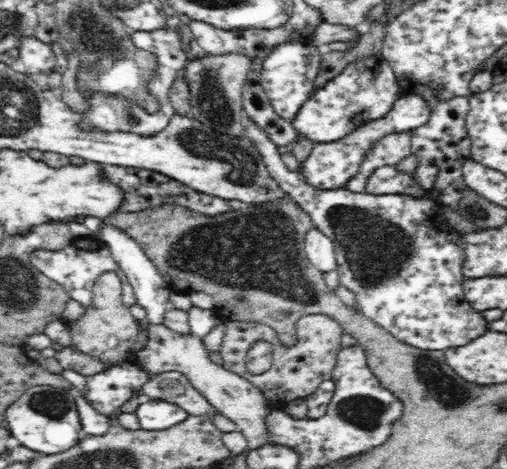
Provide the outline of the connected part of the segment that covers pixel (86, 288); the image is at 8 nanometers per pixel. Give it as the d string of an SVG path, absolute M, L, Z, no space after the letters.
M79 237L60 250L35 249L35 251L29 253L29 263L39 270L43 276L47 276L61 285L71 299L75 299L85 308L91 305L92 289L97 278L102 273L115 272L121 282L122 303L127 307L135 304L135 294L125 272L122 271L120 265L112 258L109 248L92 237Z

